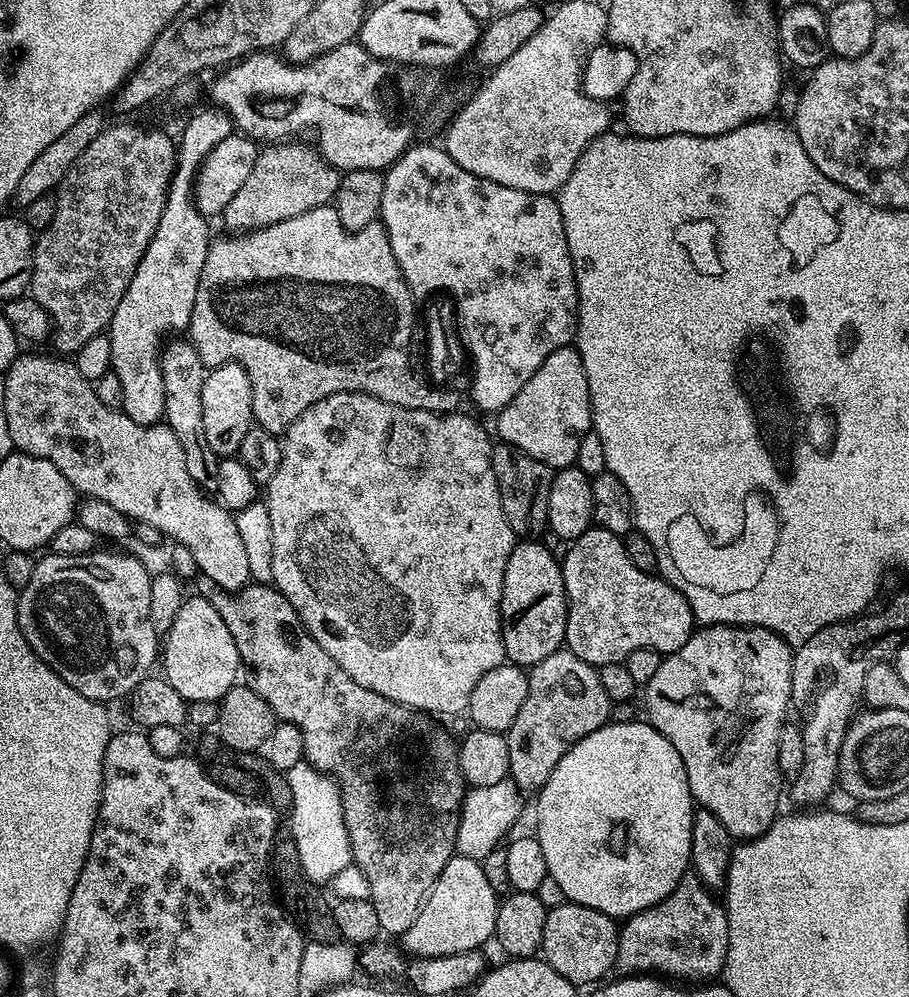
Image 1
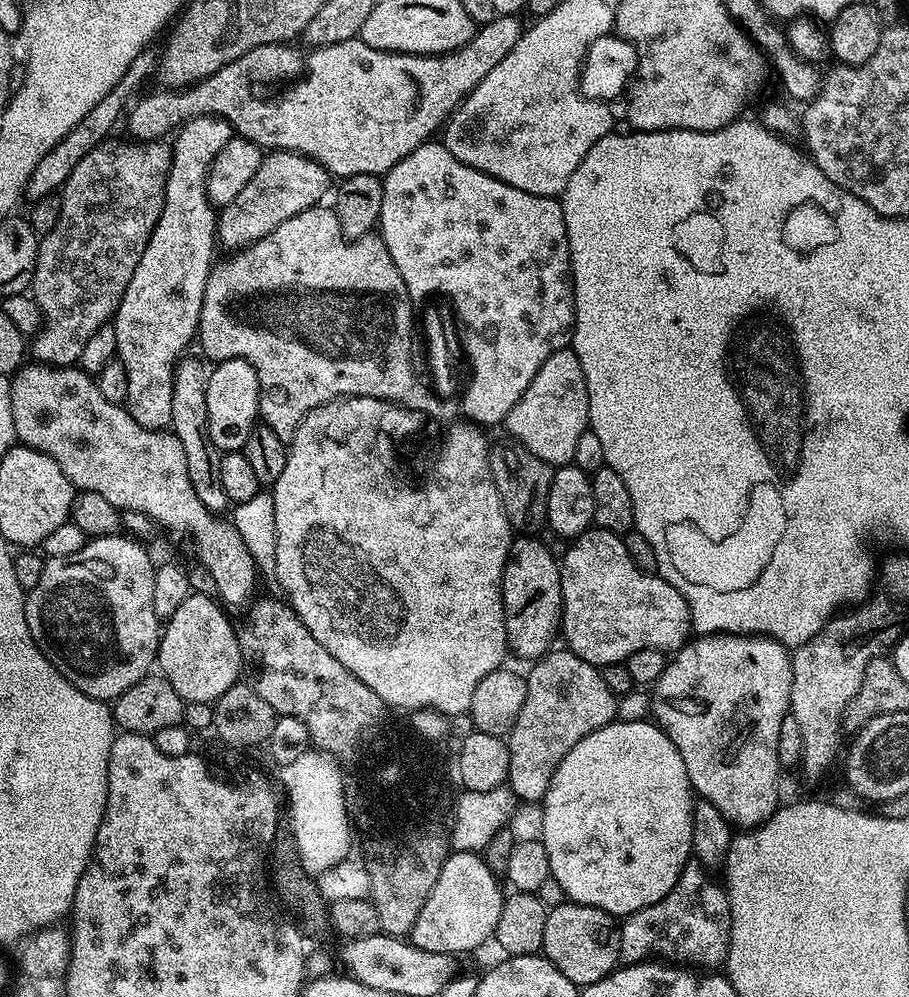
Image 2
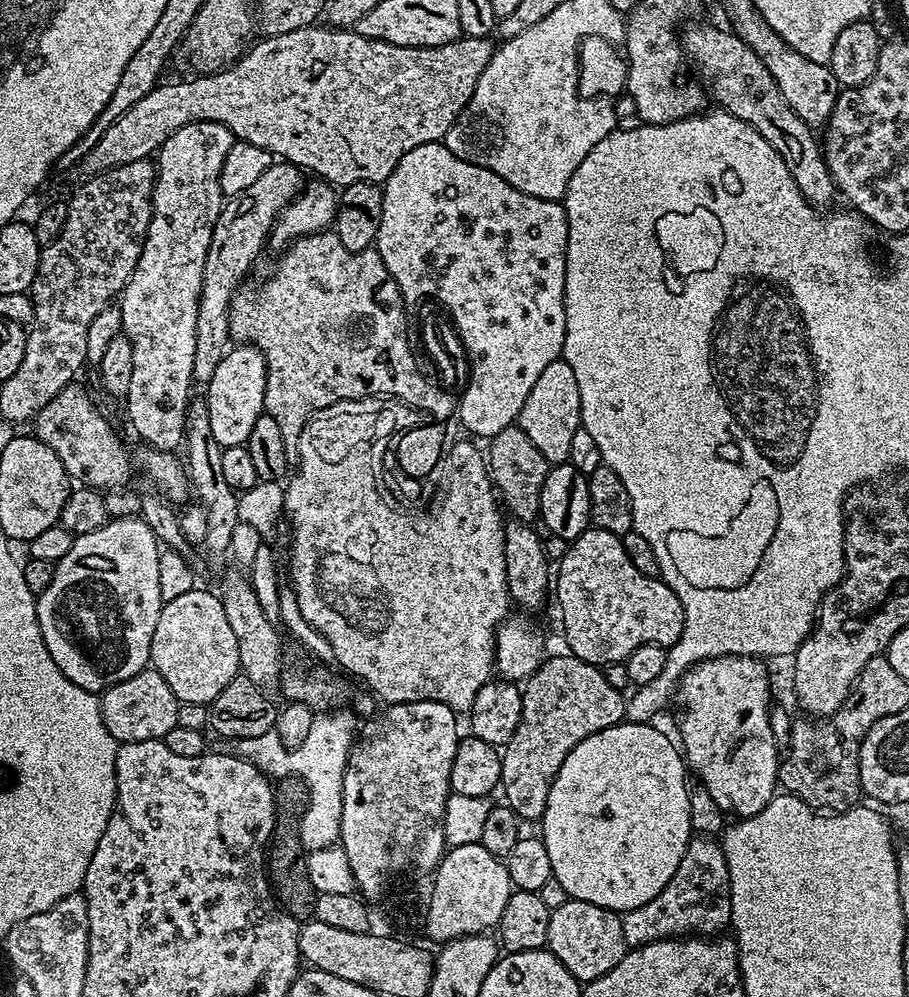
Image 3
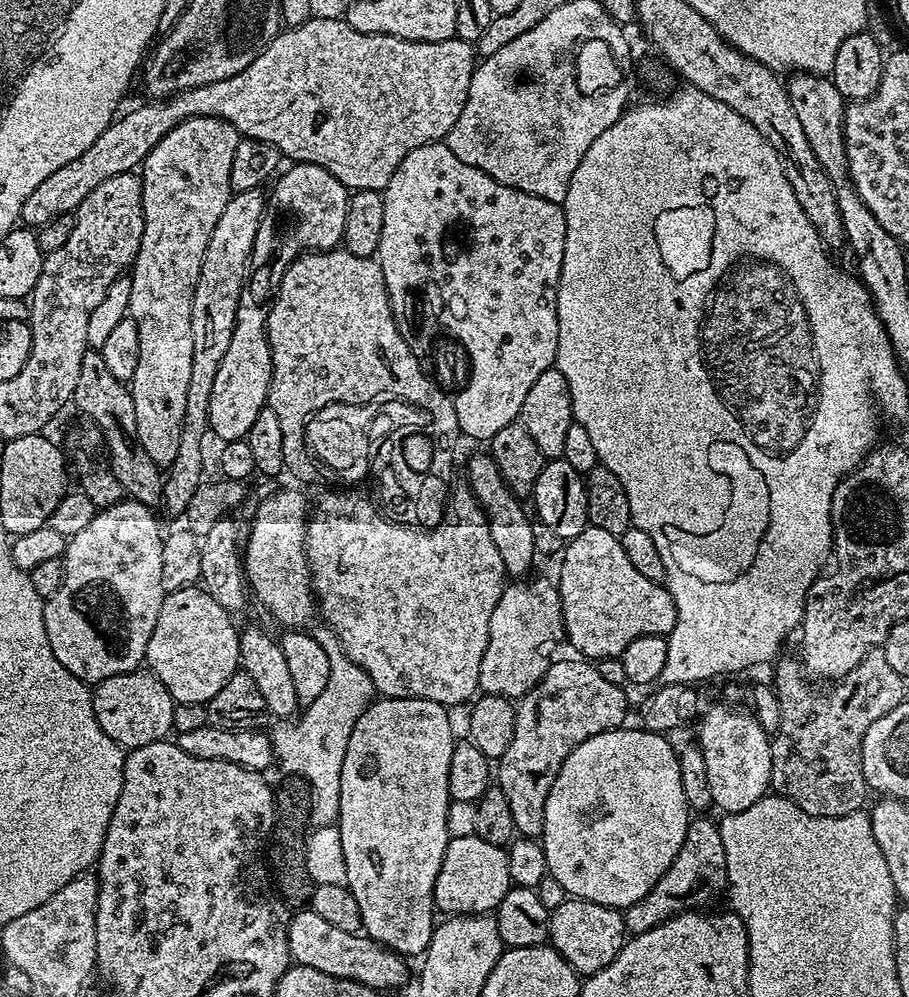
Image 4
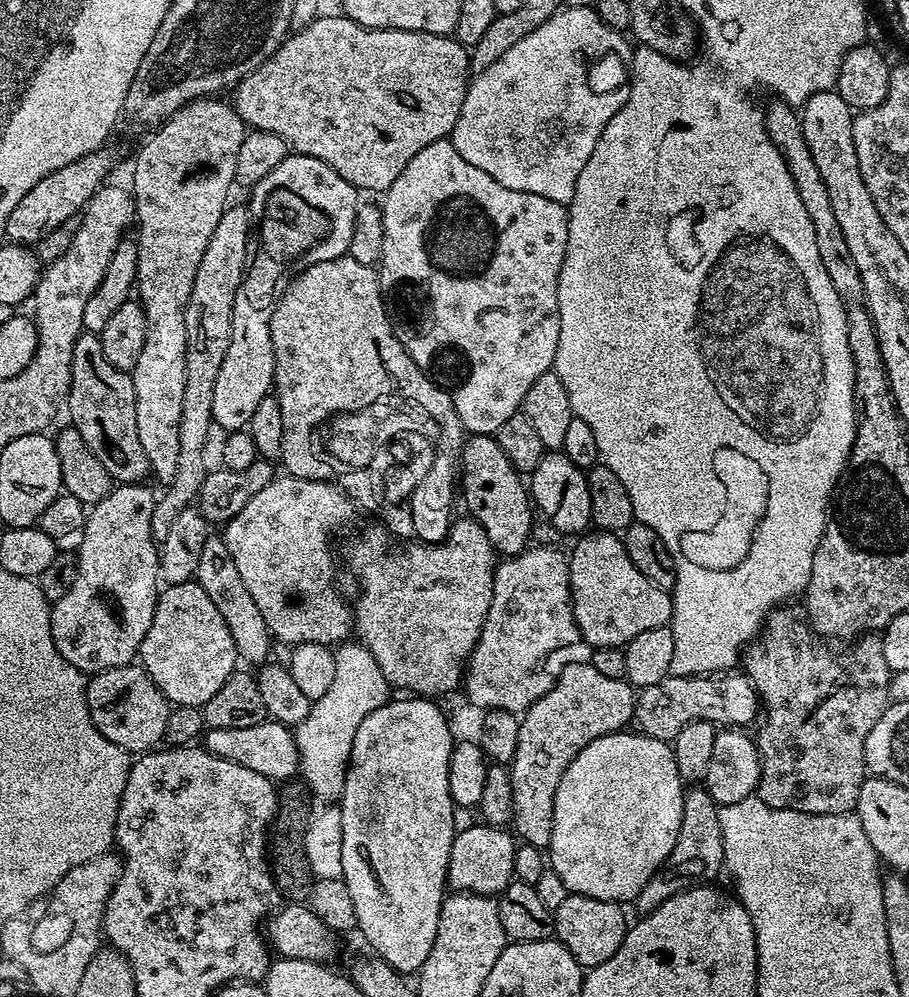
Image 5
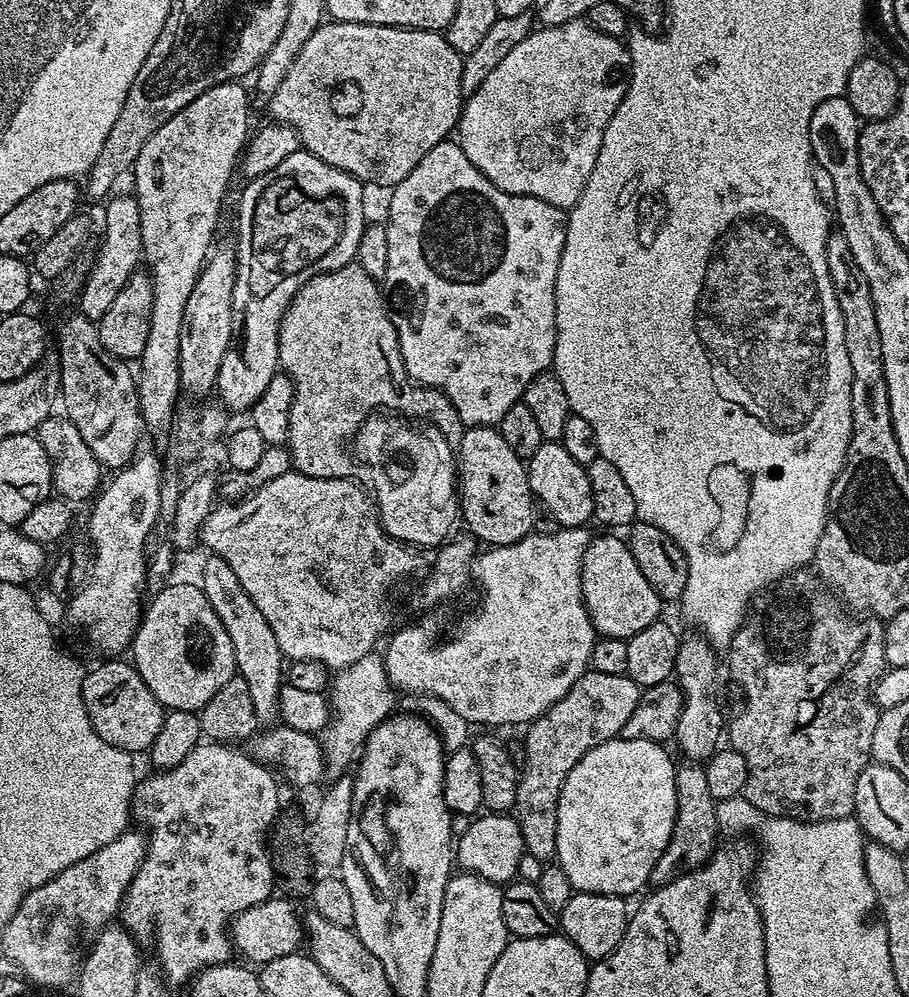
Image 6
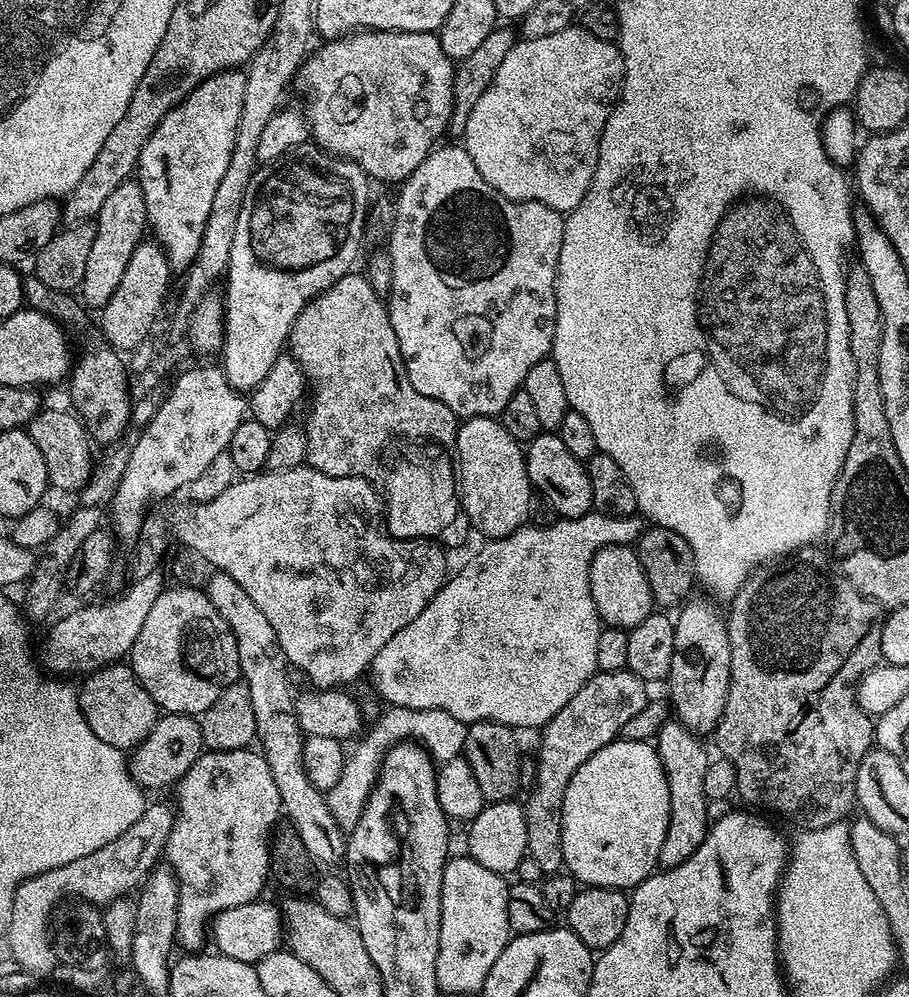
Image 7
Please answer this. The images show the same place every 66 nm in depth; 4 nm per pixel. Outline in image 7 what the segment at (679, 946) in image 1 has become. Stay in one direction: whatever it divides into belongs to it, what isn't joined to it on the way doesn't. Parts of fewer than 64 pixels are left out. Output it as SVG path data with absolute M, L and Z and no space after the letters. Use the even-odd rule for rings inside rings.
M672 718L664 724L654 737L654 747L666 773L666 782L670 790L670 822L666 830L666 842L662 842L660 851L661 869L673 868L698 850L706 838L710 827L708 815L709 798L706 794L706 770L710 763L710 755L697 733L689 730L685 724Z

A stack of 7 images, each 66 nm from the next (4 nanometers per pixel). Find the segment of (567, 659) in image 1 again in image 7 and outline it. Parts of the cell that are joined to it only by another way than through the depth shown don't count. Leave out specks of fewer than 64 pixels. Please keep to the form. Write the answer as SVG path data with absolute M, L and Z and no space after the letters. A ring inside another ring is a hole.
M597 671L539 733L540 761L536 764L536 785L523 805L528 855L538 862L545 874L559 873L564 868L562 802L566 798L570 778L574 778L578 766L582 766L586 758L617 739L626 722L648 704L648 688L649 685L633 672Z

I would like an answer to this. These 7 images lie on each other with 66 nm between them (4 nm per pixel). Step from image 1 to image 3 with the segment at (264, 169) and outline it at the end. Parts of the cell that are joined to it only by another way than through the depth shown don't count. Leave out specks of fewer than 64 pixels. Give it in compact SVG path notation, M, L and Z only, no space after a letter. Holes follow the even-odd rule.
M274 162L270 167L268 167L266 174L260 175L258 182L253 182L252 185L250 185L249 188L246 189L242 194L231 197L231 199L225 203L224 207L221 208L220 217L218 218L218 222L212 231L212 241L208 247L208 253L206 254L206 266L204 267L204 273L202 274L202 294L200 295L200 305L198 306L198 326L196 327L196 349L194 350L194 370L192 371L192 375L193 379L199 385L206 386L208 384L210 378L214 376L214 372L218 368L218 362L222 362L222 358L228 353L228 349L230 347L230 337L228 334L228 311L232 305L234 294L236 291L238 291L238 289L240 289L242 281L245 279L245 277L247 277L244 275L251 270L252 263L259 258L260 247L263 249L265 245L267 245L268 237L272 231L274 222L278 219L278 217L280 217L280 212L283 210L283 208L285 208L285 206L287 206L288 203L292 201L295 196L300 195L302 189L305 187L305 184L305 173L301 171L301 169L297 168L295 164L290 164L287 162Z

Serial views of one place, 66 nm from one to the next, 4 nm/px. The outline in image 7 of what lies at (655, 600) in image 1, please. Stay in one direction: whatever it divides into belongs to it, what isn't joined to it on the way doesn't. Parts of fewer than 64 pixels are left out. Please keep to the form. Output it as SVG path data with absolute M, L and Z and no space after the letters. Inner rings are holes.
M611 544L599 548L590 562L590 594L601 621L609 628L631 630L651 616L654 603L643 566L637 553L626 544Z

